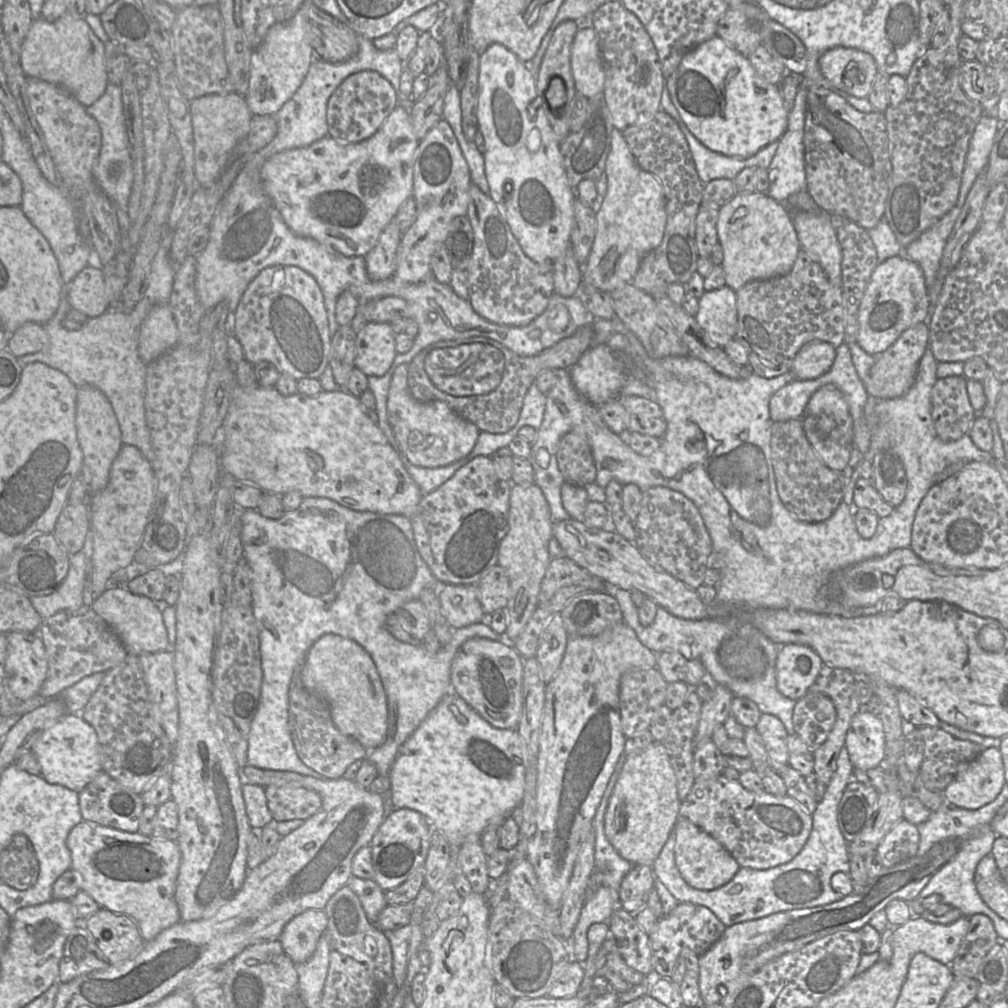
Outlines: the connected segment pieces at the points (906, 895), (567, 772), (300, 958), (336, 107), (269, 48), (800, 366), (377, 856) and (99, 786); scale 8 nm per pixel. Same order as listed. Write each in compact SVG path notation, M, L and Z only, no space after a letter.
M951 837L935 843L925 854L911 857L892 867L882 868L881 873L869 878L864 890L842 900L814 908L777 912L726 927L720 939L699 959L699 991L701 1006L717 1004L728 992L725 984L743 982L766 963L777 957L801 949L806 944L824 936L842 931L858 931L893 900L911 902L931 878L959 852L961 839Z
M624 621L615 624L601 634L593 637L569 637L565 653L558 672L546 686L545 704L542 714L542 724L539 735L539 751L537 763L537 780L536 780L536 832L528 843L527 860L531 863L537 876L541 890L547 903L553 908L561 906L564 893L568 887L575 860L579 849L585 841L588 833L592 830L592 822L596 810L601 801L602 795L606 789L608 781L615 769L615 766L624 752L626 737L621 728L621 717L619 710L619 685L621 676L630 669L648 669L657 667L658 654L644 646L637 638L634 630Z
M308 909L293 917L279 938L285 953L294 963L307 961L327 925L328 917L324 909Z
M364 70L344 79L327 104L329 135L340 142L356 143L368 139L381 127L398 103L391 83L376 71Z
M301 6L288 21L273 24L260 45L252 51L249 85L244 95L250 112L275 115L299 88L314 58L306 12Z
M813 340L799 350L790 371L796 380L816 379L829 371L836 357L836 348L828 342Z
M402 808L393 810L374 834L370 847L373 880L386 892L400 884L415 871L422 870L430 845L430 826L419 812Z
M99 772L78 794L83 820L125 832L139 831L140 820L145 807L141 794L134 793L124 787L106 772Z

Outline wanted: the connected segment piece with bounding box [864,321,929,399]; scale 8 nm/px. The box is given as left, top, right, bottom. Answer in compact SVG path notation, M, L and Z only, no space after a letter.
M918 322L905 331L885 351L873 355L875 362L870 369L865 388L868 395L880 399L893 399L903 396L912 386L918 365L928 346L929 329L927 322Z

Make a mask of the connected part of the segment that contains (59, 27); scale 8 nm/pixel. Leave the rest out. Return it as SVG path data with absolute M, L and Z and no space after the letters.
M68 11L52 22L45 20L43 17L32 21L21 46L20 63L26 77L38 78L63 87L84 107L96 102L103 95L108 84L104 43L97 38L83 17L74 16Z

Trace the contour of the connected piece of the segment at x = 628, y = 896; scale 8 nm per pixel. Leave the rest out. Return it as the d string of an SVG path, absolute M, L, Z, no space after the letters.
M634 865L623 878L618 890L620 907L636 913L646 906L650 891L654 888L652 866Z

